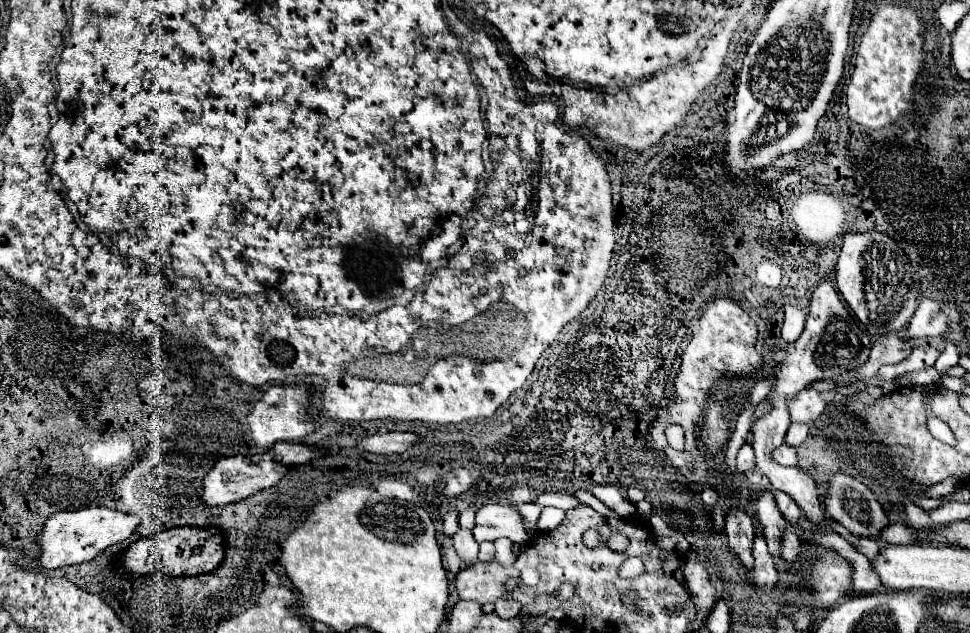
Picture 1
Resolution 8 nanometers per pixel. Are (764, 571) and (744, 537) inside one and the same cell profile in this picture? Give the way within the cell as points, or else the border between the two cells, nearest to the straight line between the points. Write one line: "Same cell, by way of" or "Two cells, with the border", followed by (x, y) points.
Two cells, with the border (753, 570), (753, 568), (755, 568), (753, 558), (753, 544), (755, 541), (755, 534), (757, 532)

